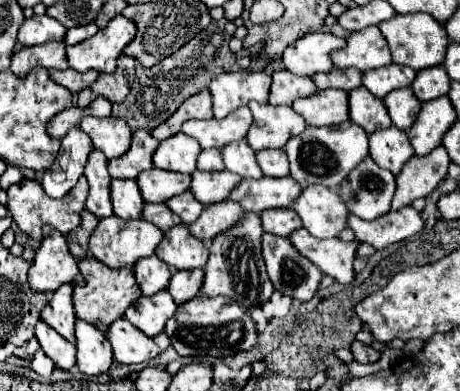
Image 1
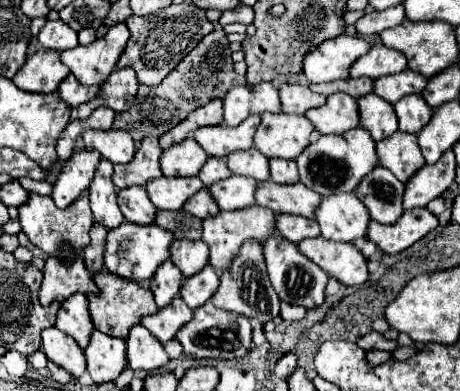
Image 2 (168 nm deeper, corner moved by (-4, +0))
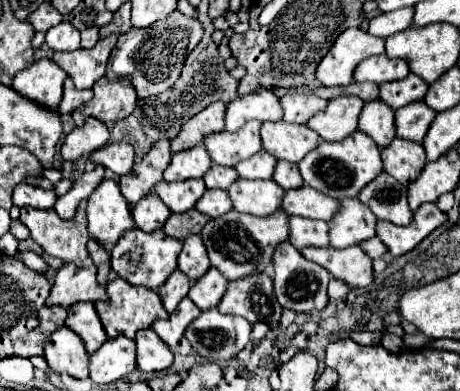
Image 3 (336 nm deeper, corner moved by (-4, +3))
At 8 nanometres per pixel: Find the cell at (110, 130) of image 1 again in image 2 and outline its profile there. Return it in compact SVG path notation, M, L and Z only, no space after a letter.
M108 129L104 133L100 131L88 131L84 133L84 145L88 151L98 151L104 159L116 163L130 163L134 157L134 141L124 131Z

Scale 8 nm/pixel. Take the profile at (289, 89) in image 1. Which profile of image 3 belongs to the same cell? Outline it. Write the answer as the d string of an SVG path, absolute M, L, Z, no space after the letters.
M304 92L284 94L280 102L284 108L284 120L296 124L306 124L310 116L324 110L328 104L324 98L318 98L314 94L304 94Z

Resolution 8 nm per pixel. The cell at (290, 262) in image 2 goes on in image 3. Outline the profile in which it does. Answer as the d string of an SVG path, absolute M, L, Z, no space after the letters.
M288 240L276 246L272 262L274 262L274 294L282 304L282 308L290 308L294 312L312 312L312 310L322 310L328 304L328 294L326 294L330 280L328 270L306 260Z

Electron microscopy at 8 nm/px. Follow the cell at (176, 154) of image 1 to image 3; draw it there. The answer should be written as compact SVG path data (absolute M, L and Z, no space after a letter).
M194 146L192 150L182 150L172 156L168 168L164 170L164 180L188 180L188 178L202 178L204 170L212 166L212 160L204 146Z

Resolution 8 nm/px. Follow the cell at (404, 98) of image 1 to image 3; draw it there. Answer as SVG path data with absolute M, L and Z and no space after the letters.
M412 102L412 106L404 106L396 110L396 134L400 138L408 138L414 142L422 142L428 132L436 112L428 108L426 102Z

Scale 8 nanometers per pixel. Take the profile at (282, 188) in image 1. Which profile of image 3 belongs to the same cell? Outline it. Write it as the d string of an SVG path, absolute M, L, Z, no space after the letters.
M300 186L296 190L286 190L282 198L282 210L286 214L296 214L304 218L330 220L338 212L338 200L328 198L328 194L320 194L310 186Z

